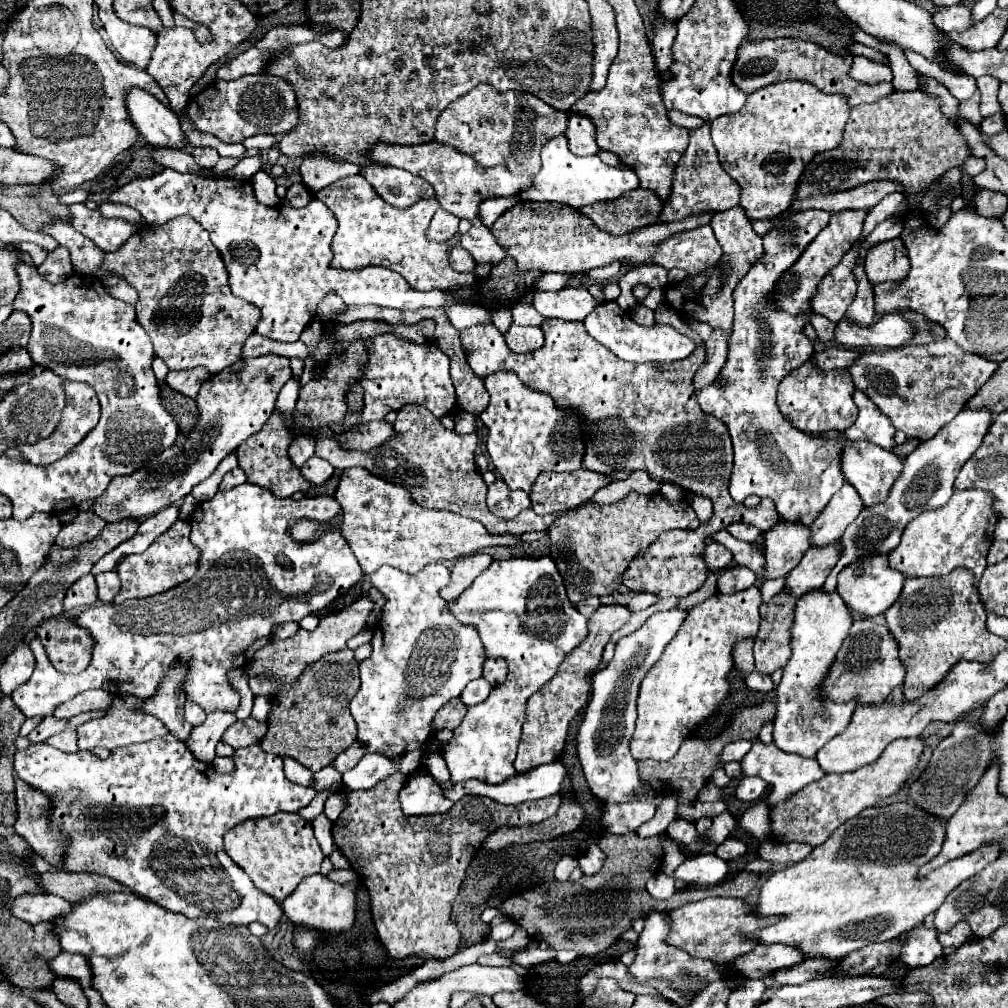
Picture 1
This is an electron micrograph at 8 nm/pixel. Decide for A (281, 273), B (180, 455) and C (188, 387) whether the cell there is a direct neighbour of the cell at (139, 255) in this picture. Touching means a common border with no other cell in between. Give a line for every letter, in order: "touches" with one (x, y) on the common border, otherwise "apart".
A: touches (239, 296)
B: touches (225, 368)
C: touches (192, 368)

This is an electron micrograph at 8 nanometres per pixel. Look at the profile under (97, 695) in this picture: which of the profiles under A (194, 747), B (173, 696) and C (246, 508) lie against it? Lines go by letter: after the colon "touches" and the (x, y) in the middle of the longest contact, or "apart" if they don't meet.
A: apart
B: apart
C: touches (79, 693)

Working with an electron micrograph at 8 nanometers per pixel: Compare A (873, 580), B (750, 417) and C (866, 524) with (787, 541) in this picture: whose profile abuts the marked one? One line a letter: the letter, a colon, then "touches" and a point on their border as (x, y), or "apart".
A: apart
B: touches (797, 523)
C: apart

